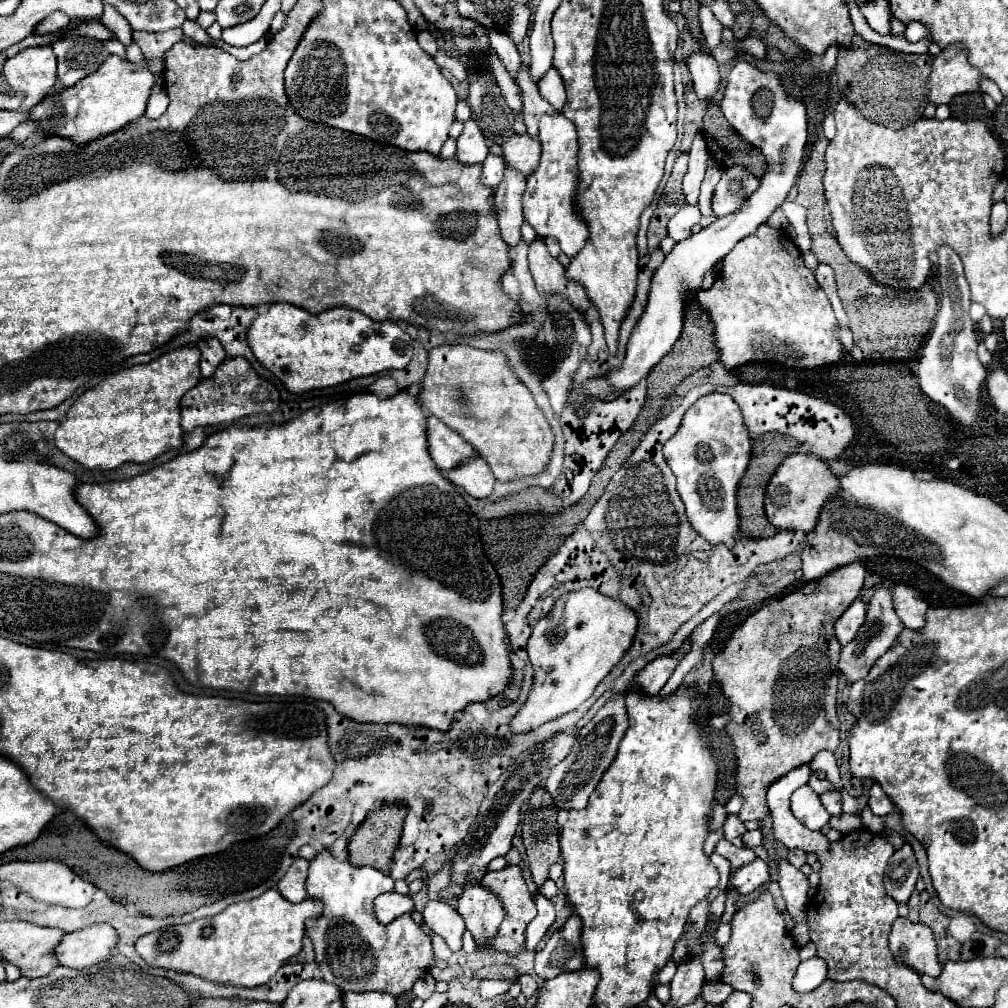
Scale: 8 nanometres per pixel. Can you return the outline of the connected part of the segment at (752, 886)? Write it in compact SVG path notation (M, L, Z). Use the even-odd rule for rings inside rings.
M756 858L752 864L744 864L738 870L732 870L728 888L738 894L750 894L768 880L768 864Z

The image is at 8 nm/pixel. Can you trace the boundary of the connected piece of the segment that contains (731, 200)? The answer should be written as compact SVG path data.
M732 166L726 168L714 194L712 194L712 212L714 216L726 216L736 210L740 210L742 202L758 190L758 178L752 176L746 168L742 166Z

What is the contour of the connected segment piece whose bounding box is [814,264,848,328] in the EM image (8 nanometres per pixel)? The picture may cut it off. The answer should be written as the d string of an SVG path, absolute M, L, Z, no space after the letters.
M818 264L818 268L814 270L814 276L816 276L816 280L818 280L820 288L826 292L828 300L832 302L832 306L834 306L834 312L836 312L836 318L838 318L838 322L840 322L844 328L848 328L848 316L846 316L846 312L844 312L844 308L842 308L842 302L840 302L838 294L836 294L834 272L832 272L832 270L830 270L826 264Z

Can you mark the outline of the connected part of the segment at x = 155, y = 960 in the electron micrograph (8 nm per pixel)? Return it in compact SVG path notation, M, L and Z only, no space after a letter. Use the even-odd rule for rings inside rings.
M272 888L258 898L230 904L224 912L212 918L200 918L190 924L150 932L136 942L136 952L152 968L196 974L224 986L256 988L266 984L280 966L300 952L306 932L304 922L318 914L320 906L312 898L292 904L284 900L276 888Z

